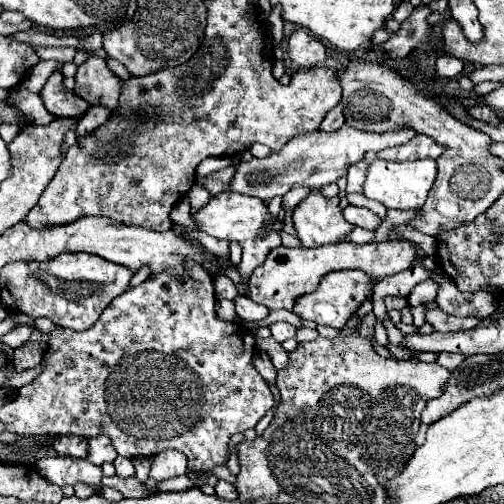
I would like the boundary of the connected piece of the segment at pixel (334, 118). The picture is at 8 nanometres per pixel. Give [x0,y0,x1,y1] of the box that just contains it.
[321,105,343,133]

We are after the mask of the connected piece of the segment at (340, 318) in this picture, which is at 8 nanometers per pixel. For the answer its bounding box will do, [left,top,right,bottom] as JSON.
[293,271,375,329]

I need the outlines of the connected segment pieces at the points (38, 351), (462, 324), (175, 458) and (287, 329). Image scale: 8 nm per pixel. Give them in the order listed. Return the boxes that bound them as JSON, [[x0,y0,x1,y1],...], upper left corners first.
[[13,329,49,371],[425,309,479,333],[149,451,185,481],[271,323,297,343]]

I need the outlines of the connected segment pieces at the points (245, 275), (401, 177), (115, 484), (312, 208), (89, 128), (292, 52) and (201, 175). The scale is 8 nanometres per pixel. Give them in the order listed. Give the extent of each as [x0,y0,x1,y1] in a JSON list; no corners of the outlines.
[[195,191,285,283],[365,159,437,209],[101,475,151,497],[293,191,353,247],[77,105,111,139],[287,29,325,69],[195,157,233,187]]

